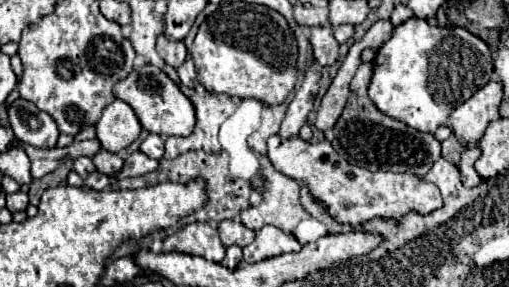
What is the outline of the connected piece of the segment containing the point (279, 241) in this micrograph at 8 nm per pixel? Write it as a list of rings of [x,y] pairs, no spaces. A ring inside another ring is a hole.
[[[263,226],[255,240],[243,248],[243,260],[245,262],[261,262],[265,258],[273,258],[285,252],[299,252],[301,244],[295,240],[295,236],[285,234],[277,226]]]

